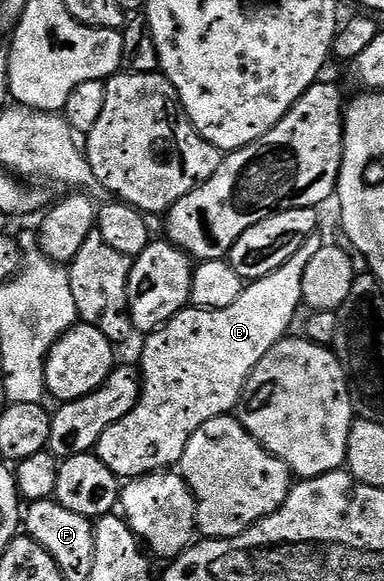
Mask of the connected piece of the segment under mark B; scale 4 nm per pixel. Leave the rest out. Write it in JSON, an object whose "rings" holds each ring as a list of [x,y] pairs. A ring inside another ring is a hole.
{"rings":[[[321,234],[311,235],[302,249],[286,261],[274,273],[261,279],[251,280],[245,286],[242,297],[234,301],[234,305],[226,305],[226,309],[202,309],[187,306],[169,323],[151,332],[144,343],[144,352],[140,355],[138,370],[141,377],[140,400],[122,417],[122,421],[114,421],[106,433],[96,443],[95,455],[108,466],[121,480],[140,479],[144,475],[152,475],[156,471],[172,469],[179,464],[182,453],[186,449],[186,441],[206,421],[219,415],[235,412],[240,406],[240,398],[244,396],[244,387],[248,383],[254,368],[274,349],[274,345],[289,334],[292,322],[296,319],[296,310],[301,310],[302,275],[306,265],[314,258],[320,248],[326,245]]]}

